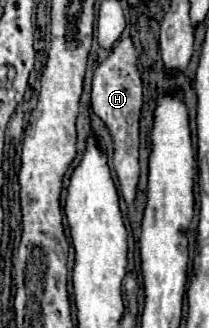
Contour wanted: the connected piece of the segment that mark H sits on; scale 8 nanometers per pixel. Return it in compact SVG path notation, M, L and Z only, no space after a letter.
M129 37L121 39L111 55L95 69L93 89L91 89L91 107L105 121L107 129L113 135L115 155L113 167L121 185L121 193L127 205L133 203L137 181L139 181L139 113L141 113L141 75L137 69L137 53Z

